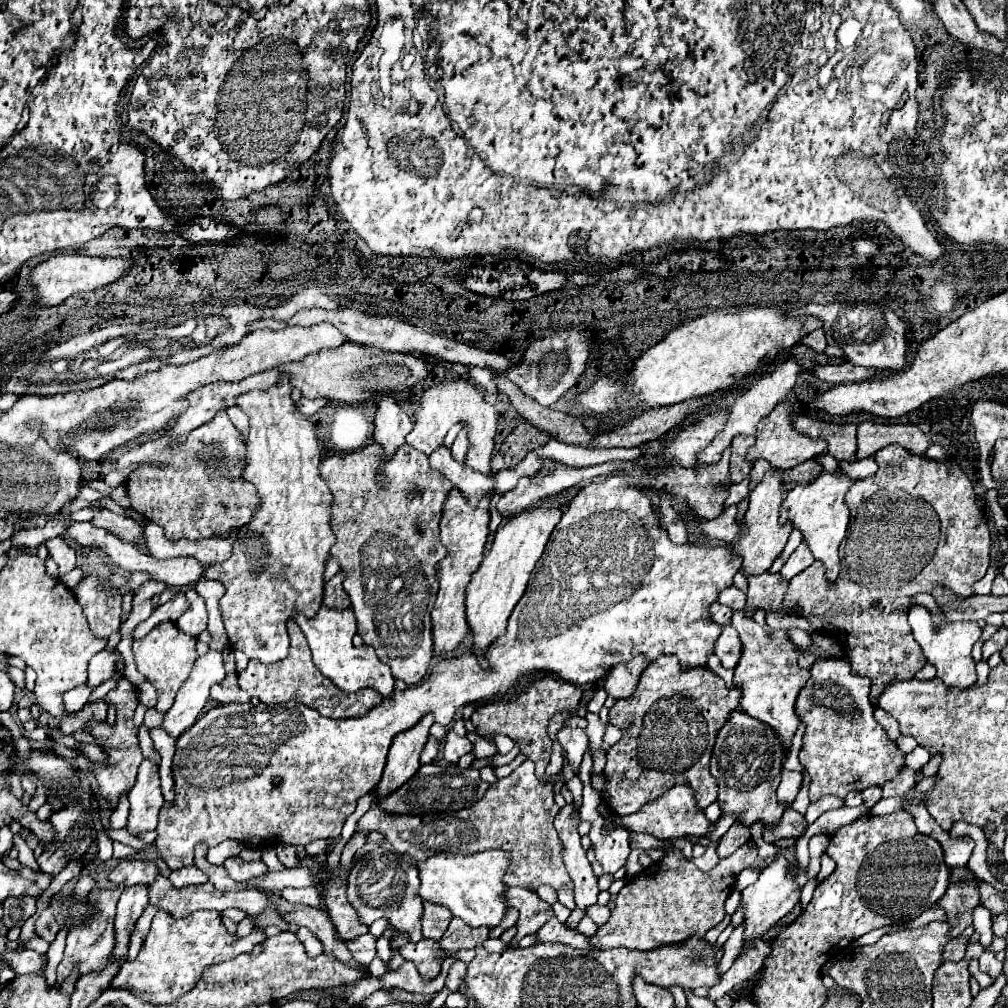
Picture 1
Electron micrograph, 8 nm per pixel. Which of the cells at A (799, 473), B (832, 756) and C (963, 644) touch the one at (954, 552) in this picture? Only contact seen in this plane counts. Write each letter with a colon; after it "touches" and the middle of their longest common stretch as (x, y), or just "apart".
A: apart
B: touches (860, 675)
C: touches (912, 636)

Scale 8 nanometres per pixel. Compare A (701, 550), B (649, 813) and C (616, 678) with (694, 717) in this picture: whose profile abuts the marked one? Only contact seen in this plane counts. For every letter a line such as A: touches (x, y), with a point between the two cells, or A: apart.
A: touches (678, 661)
B: touches (665, 793)
C: touches (636, 684)

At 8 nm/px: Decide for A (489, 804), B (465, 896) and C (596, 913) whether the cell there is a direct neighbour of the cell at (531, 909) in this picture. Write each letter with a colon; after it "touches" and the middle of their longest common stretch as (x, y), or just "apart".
A: touches (520, 887)
B: touches (507, 897)
C: apart

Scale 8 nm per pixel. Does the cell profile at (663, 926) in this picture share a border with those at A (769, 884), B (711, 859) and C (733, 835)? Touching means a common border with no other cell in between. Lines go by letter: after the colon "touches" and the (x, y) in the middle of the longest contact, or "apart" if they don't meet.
A: touches (772, 860)
B: touches (700, 869)
C: touches (733, 853)

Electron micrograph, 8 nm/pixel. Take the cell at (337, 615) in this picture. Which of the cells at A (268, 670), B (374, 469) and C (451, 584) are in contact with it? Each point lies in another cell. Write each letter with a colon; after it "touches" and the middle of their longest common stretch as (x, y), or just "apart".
A: touches (325, 675)
B: touches (382, 660)
C: apart

